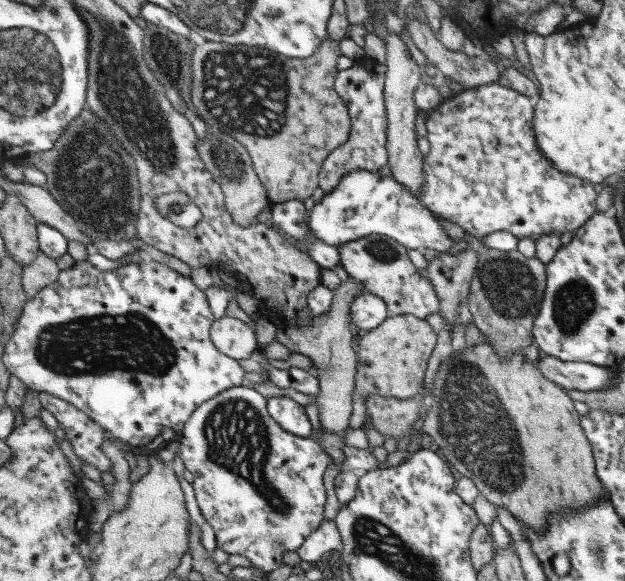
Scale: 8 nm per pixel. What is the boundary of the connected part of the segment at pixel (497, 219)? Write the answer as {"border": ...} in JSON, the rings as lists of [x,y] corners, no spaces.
{"border":[[[498,82],[463,89],[451,95],[430,113],[427,139],[430,151],[425,157],[422,202],[440,219],[461,226],[478,236],[496,231],[513,233],[517,238],[532,237],[538,242],[548,233],[570,233],[585,225],[597,212],[600,187],[586,179],[563,173],[539,147],[535,131],[536,99]]]}

